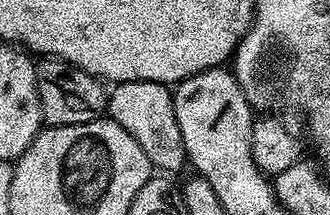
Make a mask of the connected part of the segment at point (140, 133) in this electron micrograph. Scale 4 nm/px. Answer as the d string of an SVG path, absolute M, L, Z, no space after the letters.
M123 79L107 95L106 116L116 121L141 146L141 151L150 159L156 170L167 175L175 175L182 165L188 164L185 143L181 139L181 127L177 127L175 98L168 86L154 79Z

